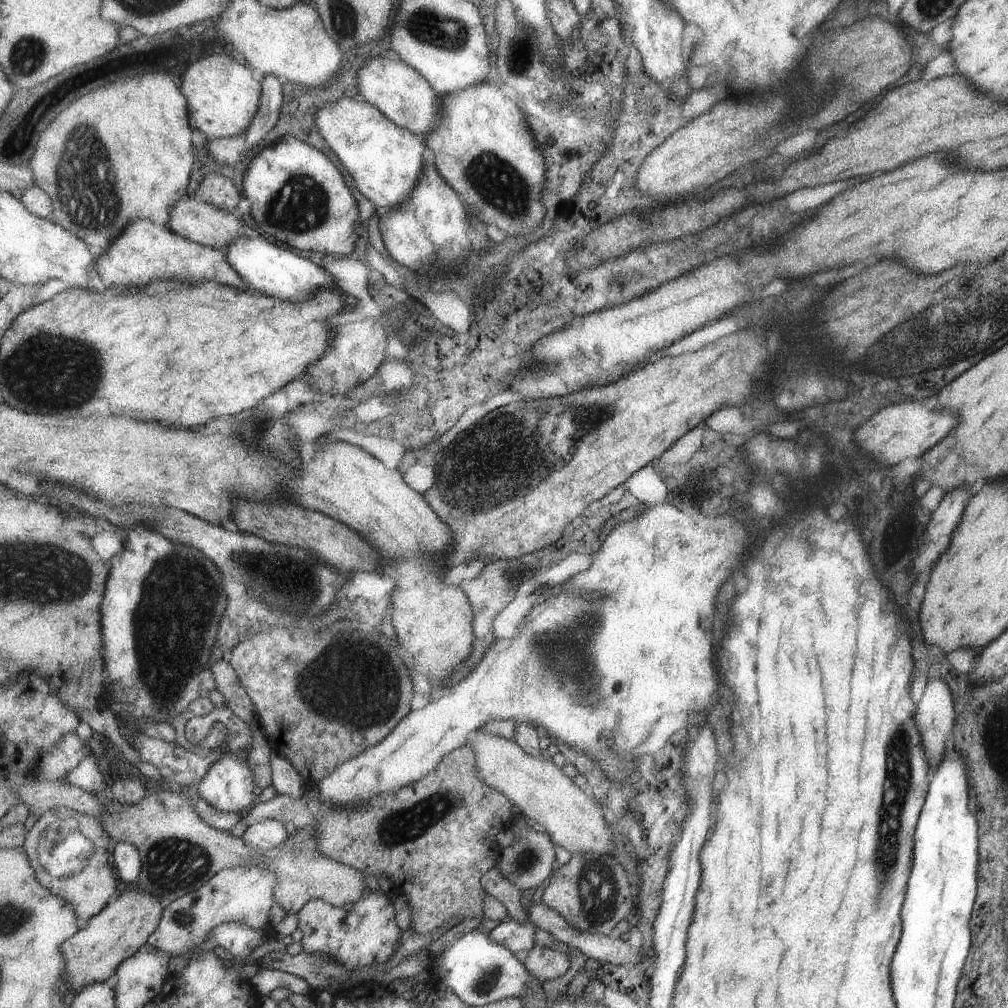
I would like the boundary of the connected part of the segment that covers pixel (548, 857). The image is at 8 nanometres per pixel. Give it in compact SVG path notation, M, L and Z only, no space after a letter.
M519 814L515 816L513 826L509 828L515 834L515 840L511 846L501 848L501 864L497 864L495 868L501 870L501 874L511 880L517 888L521 888L521 892L525 890L537 890L549 876L555 874L557 868L557 844L553 842L551 834L547 834L545 830L541 830L539 826L535 826L527 816Z

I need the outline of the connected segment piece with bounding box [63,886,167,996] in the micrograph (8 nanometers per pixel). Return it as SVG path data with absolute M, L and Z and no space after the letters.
M141 888L123 892L115 902L111 902L99 916L91 918L87 928L77 932L71 940L63 944L63 952L67 956L67 972L69 972L69 990L75 990L75 996L81 992L83 986L105 982L113 974L119 972L121 964L135 956L145 942L157 932L163 916L165 916L165 902L159 896L147 894Z

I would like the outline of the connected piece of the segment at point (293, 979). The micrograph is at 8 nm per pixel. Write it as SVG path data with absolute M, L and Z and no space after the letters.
M259 970L249 982L253 984L255 992L261 994L261 998L265 998L267 994L275 992L281 986L291 988L293 994L303 994L303 996L309 996L309 990L311 990L305 978L297 978L295 974L287 974L281 970Z

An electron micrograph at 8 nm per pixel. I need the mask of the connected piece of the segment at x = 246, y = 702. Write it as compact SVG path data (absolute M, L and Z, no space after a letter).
M219 660L219 662L215 662L215 666L211 666L211 670L215 674L217 690L225 696L225 700L233 708L233 712L239 718L243 718L245 722L255 720L257 718L257 704L251 700L251 696L249 696L247 688L243 686L233 664Z

